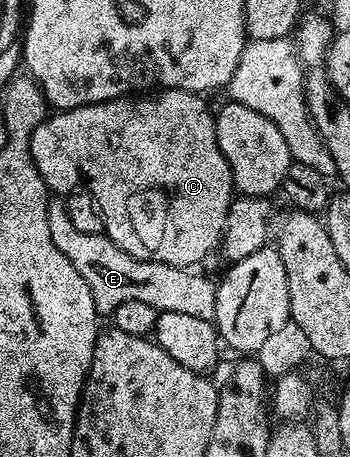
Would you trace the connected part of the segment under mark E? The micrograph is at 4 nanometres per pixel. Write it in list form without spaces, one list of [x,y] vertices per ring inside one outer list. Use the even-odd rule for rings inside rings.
[[[50,200],[47,211],[47,227],[51,227],[51,239],[63,256],[83,275],[91,295],[95,299],[98,314],[111,315],[119,303],[151,303],[160,312],[183,311],[186,315],[199,315],[199,319],[212,321],[215,315],[216,284],[205,277],[196,277],[188,268],[167,263],[141,261],[123,251],[105,233],[87,235],[77,230],[67,215],[64,200]]]

